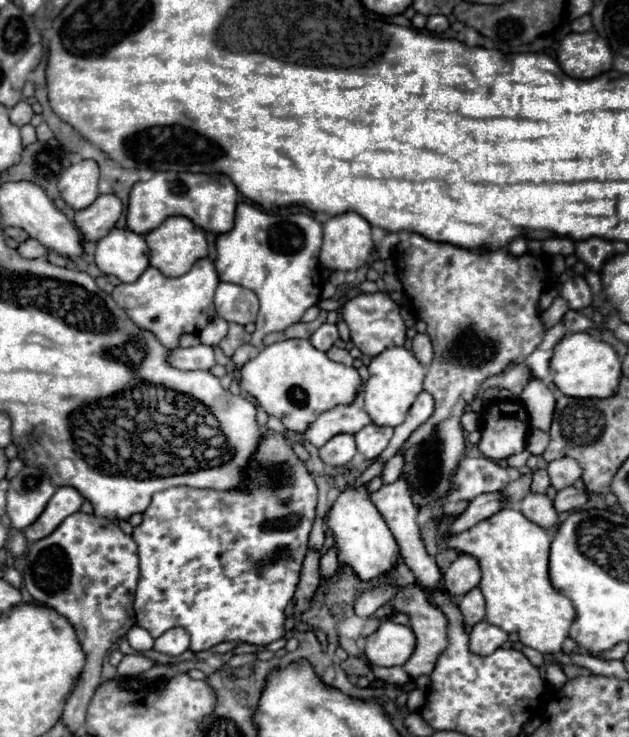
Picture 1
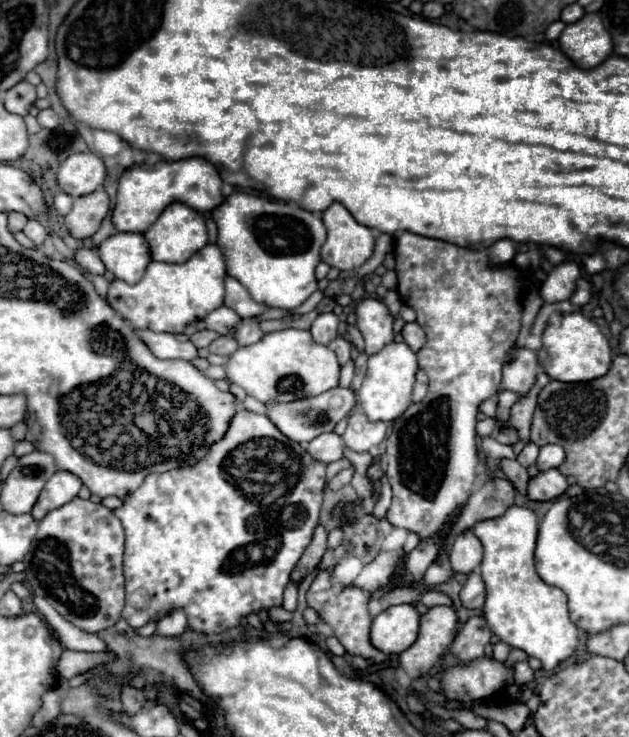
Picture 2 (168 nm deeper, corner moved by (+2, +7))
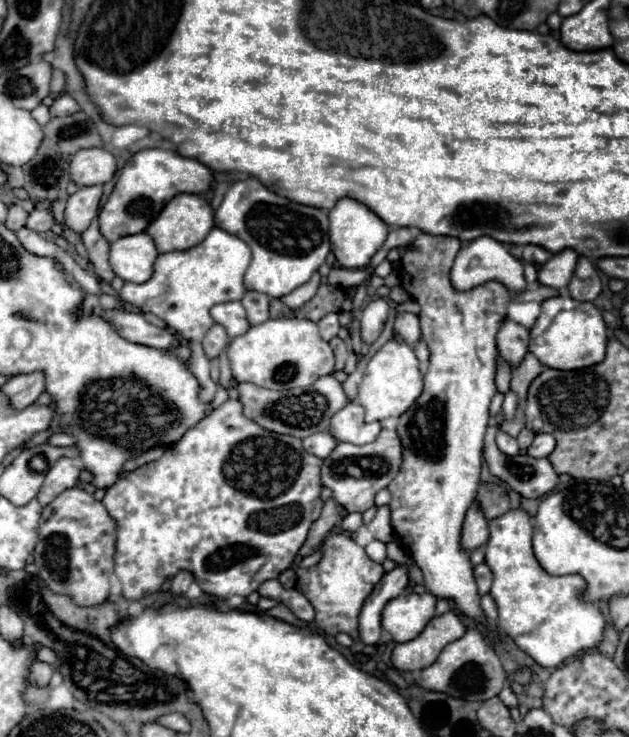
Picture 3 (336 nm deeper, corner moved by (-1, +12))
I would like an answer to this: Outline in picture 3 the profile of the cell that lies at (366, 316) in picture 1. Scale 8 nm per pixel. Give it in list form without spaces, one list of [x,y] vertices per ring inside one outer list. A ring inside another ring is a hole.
[[[377,298],[377,300],[371,300],[365,310],[363,310],[363,316],[361,316],[361,338],[363,342],[367,344],[373,344],[381,330],[383,330],[383,324],[387,320],[387,310],[389,310],[389,304],[383,300],[383,298]]]

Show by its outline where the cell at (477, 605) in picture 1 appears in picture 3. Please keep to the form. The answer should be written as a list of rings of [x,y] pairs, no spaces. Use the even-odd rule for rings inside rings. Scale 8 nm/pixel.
[[[479,564],[473,568],[473,574],[475,574],[475,582],[477,582],[477,588],[479,588],[479,594],[487,594],[489,588],[491,588],[491,570],[487,564]]]

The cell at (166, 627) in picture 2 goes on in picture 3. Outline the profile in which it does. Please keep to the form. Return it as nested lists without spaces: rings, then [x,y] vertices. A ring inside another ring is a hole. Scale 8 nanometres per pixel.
[[[179,572],[171,582],[171,594],[173,596],[185,596],[191,582],[193,582],[193,576],[189,572]]]

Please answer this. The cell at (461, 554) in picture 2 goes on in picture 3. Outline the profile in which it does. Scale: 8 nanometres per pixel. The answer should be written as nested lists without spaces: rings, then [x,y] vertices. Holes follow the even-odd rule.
[[[473,504],[467,510],[465,522],[463,522],[463,532],[461,532],[461,546],[467,552],[473,552],[481,546],[485,546],[489,540],[489,528],[487,528],[487,520],[485,516],[481,516],[481,510],[477,508],[477,504]]]

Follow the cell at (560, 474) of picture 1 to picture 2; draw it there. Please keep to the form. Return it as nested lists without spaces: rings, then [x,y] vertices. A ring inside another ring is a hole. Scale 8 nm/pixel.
[[[544,445],[544,447],[540,447],[540,455],[538,455],[538,461],[536,461],[536,467],[540,471],[548,471],[548,469],[558,467],[562,461],[564,461],[562,445]]]

